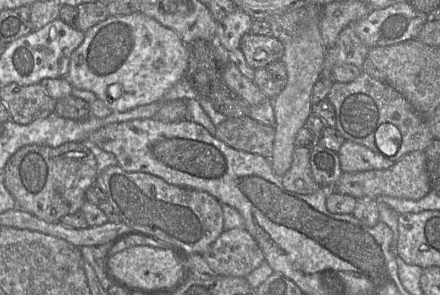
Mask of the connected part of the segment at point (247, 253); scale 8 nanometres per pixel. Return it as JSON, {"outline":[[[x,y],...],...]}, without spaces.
{"outline":[[[246,228],[223,231],[202,256],[217,276],[244,278],[265,260]]]}

